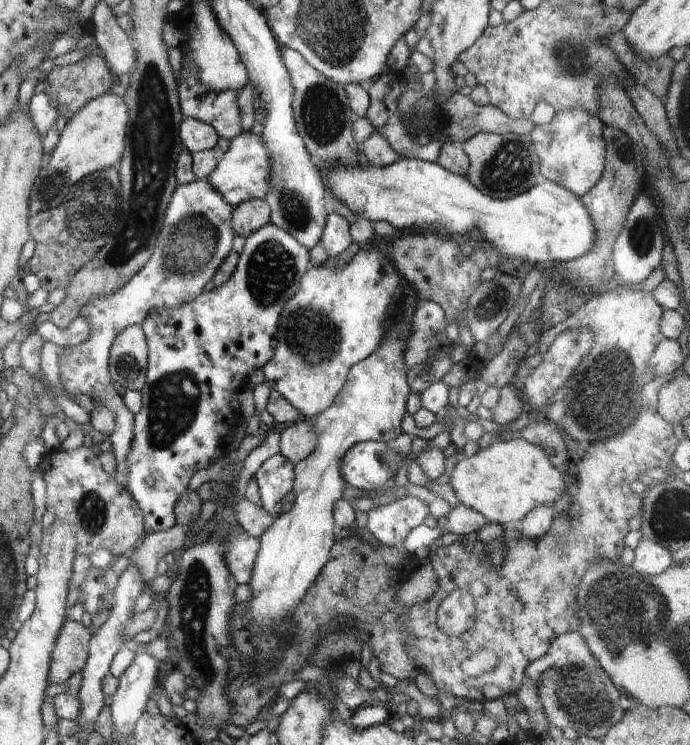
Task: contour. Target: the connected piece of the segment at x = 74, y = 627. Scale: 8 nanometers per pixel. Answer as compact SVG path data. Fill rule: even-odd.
M66 618L58 633L50 661L50 684L64 684L70 676L85 667L92 637L89 627Z

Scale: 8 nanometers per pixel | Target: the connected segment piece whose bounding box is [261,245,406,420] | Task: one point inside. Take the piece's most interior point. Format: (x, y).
(336, 319)

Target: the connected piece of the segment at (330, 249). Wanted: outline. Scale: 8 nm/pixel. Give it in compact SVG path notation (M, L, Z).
M338 212L327 215L320 244L329 257L338 256L352 244L350 223Z

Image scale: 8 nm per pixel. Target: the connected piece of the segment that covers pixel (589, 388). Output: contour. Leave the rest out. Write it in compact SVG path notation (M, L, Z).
M614 285L590 296L582 308L567 316L560 330L578 328L577 330L580 331L588 327L593 332L593 345L581 360L573 377L567 382L566 388L562 387L555 394L554 401L564 400L566 395L568 398L568 408L560 423L560 429L566 436L569 435L576 442L586 446L590 442L602 442L606 438L621 435L621 432L624 432L637 419L644 405L641 395L642 386L654 378L649 369L649 358L664 338L661 333L661 318L664 311L654 298L653 291L645 291L641 287L628 288Z

